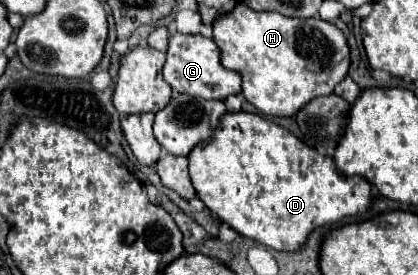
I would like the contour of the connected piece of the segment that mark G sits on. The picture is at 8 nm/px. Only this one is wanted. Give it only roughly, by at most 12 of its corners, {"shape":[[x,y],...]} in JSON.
{"shape":[[203,35],[169,37],[163,77],[175,93],[227,99],[241,75]]}

